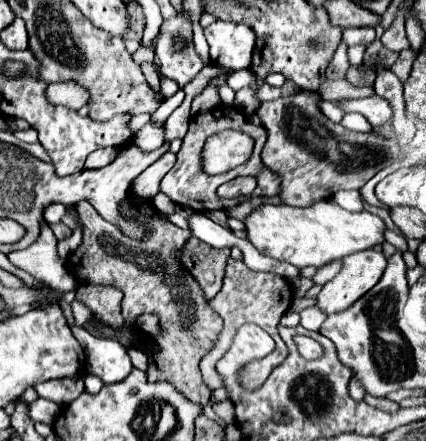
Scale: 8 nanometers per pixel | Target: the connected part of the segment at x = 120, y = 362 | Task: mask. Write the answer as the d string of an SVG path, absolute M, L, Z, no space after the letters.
M79 326L73 328L73 334L81 342L81 346L85 346L87 370L99 376L105 384L121 382L133 370L127 350L123 350L117 342L97 340Z

